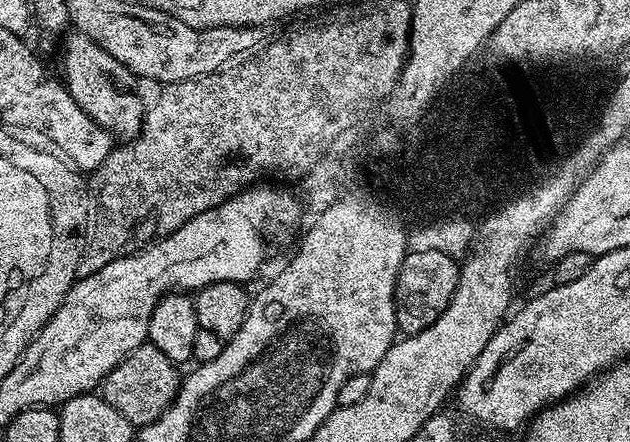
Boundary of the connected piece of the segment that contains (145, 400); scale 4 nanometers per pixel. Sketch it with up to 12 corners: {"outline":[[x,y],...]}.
{"outline":[[150,342],[122,360],[101,395],[136,426],[161,418],[181,372]]}

